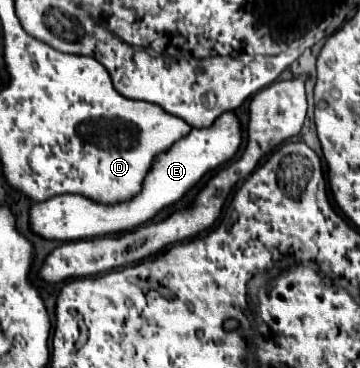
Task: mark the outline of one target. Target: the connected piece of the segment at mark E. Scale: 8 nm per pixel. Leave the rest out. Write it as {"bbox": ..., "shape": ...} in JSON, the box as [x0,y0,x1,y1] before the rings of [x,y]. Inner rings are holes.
{"bbox":[31,113,241,241],"shape":[[[223,113],[211,127],[191,129],[191,133],[163,155],[157,155],[149,175],[145,175],[145,183],[141,185],[141,195],[125,203],[115,203],[113,207],[105,207],[105,203],[93,203],[83,195],[57,195],[53,199],[33,203],[31,207],[31,229],[45,237],[57,241],[75,241],[75,239],[91,239],[105,235],[121,235],[139,225],[145,225],[153,219],[161,209],[177,203],[191,187],[199,183],[199,179],[227,163],[241,145],[241,125],[235,113]]]}

